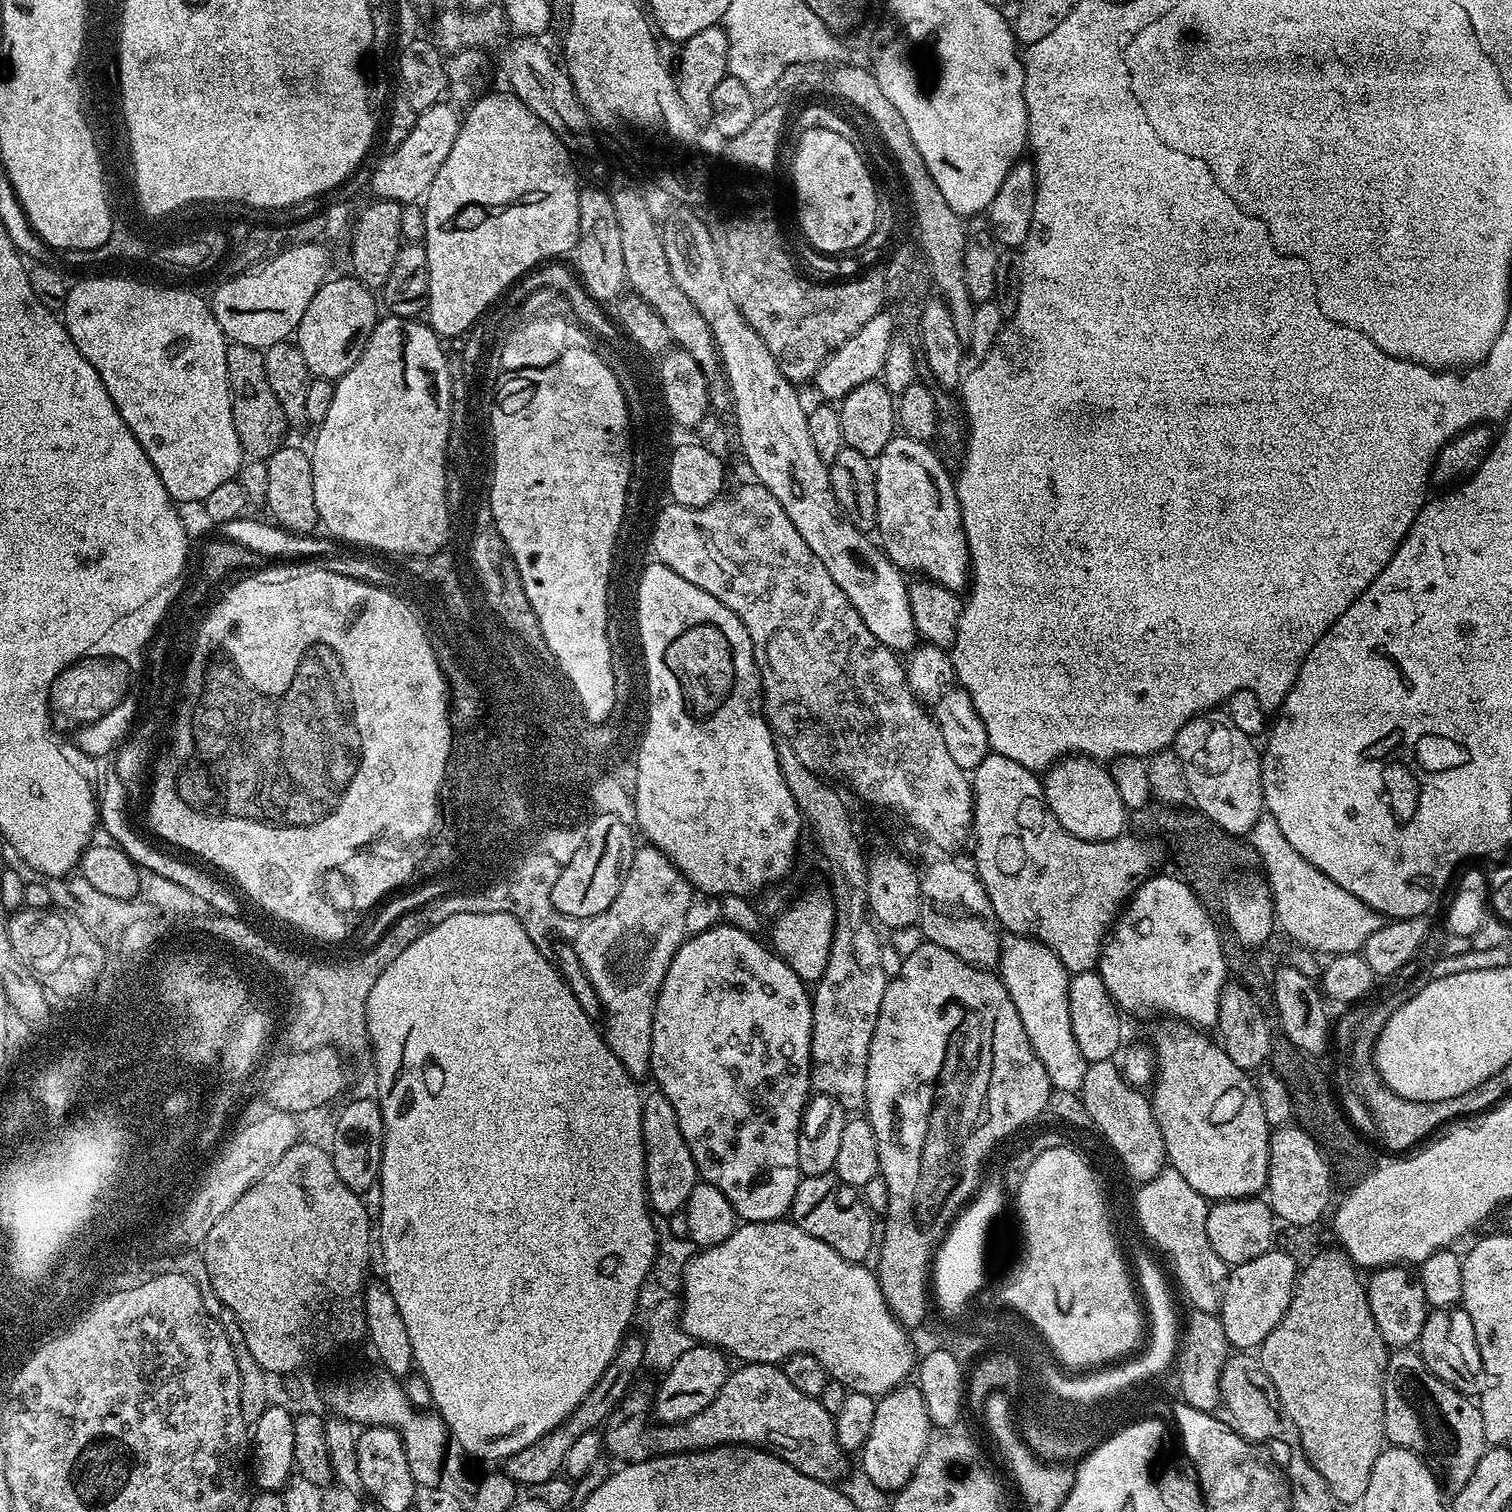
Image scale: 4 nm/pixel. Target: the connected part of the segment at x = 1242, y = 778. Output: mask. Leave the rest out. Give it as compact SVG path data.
M1201 714L1188 720L1186 726L1178 730L1174 751L1178 758L1182 758L1188 795L1200 815L1212 820L1223 832L1240 838L1251 831L1265 811L1261 753L1253 737L1238 730L1238 726L1212 715L1216 714Z

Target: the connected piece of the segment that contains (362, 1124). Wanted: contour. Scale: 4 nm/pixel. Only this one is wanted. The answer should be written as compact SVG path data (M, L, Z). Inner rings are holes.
M352 1098L340 1112L332 1132L330 1155L334 1170L350 1190L363 1193L380 1179L380 1163L384 1153L384 1119L379 1103L372 1098Z

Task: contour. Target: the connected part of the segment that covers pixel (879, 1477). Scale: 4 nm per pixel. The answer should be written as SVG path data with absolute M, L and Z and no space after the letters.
M905 1382L892 1392L887 1392L885 1396L879 1397L876 1401L874 1427L871 1428L870 1438L866 1438L863 1449L858 1456L858 1459L864 1463L863 1475L868 1476L870 1482L874 1482L874 1486L878 1486L886 1493L895 1494L899 1492L900 1488L906 1486L906 1482L914 1474L922 1454L928 1448L933 1432L934 1425L932 1419L928 1417L926 1402L915 1383Z

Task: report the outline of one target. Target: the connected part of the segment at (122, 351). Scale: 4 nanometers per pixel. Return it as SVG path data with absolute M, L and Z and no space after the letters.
M88 276L85 280L80 280L77 284L73 283L69 287L62 319L64 328L70 334L74 346L78 346L82 358L86 358L86 362L90 362L90 366L94 366L98 378L102 378L102 386L106 386L106 394L110 394L118 414L122 414L122 422L126 422L126 426L134 434L134 438L138 438L142 450L146 450L154 470L158 470L158 478L162 478L162 486L166 486L173 501L179 502L181 505L192 504L195 500L196 503L202 502L215 488L222 486L222 482L237 479L237 472L244 464L246 457L238 442L238 430L234 430L232 395L230 394L228 363L226 362L229 341L226 339L224 331L218 326L209 301L205 297L203 300L198 293L191 292L188 288L155 288L152 284L131 280L128 276Z

